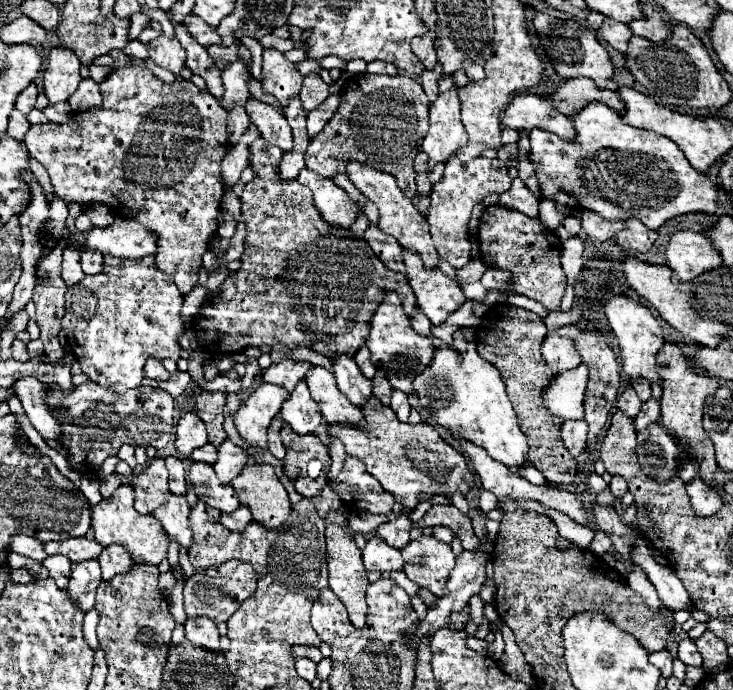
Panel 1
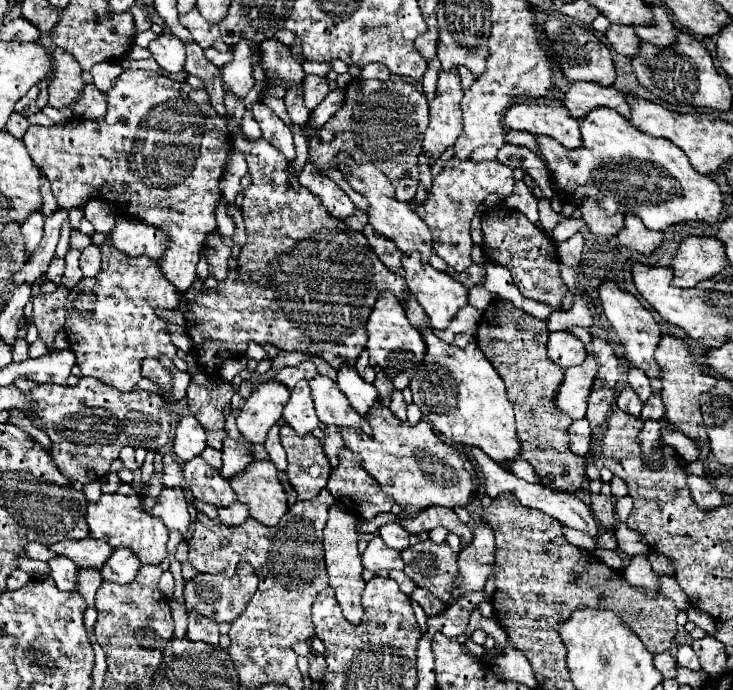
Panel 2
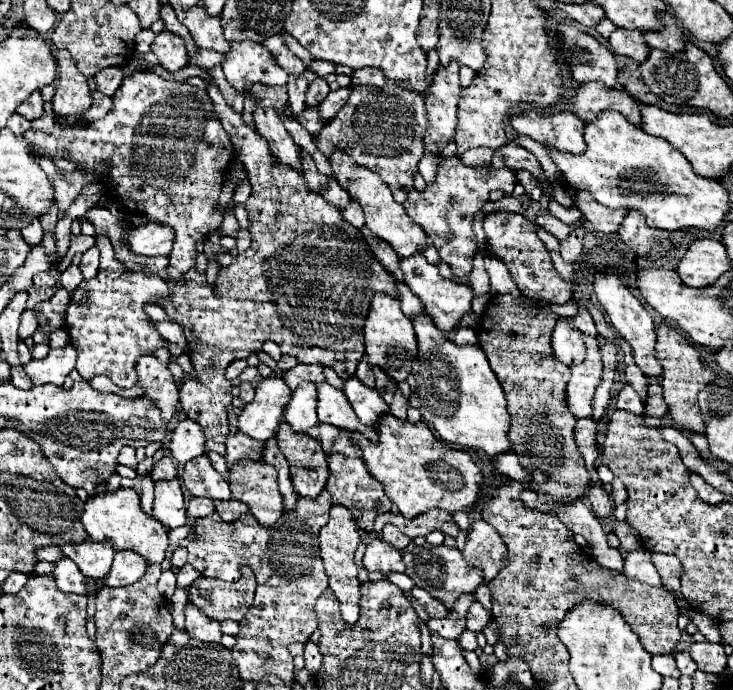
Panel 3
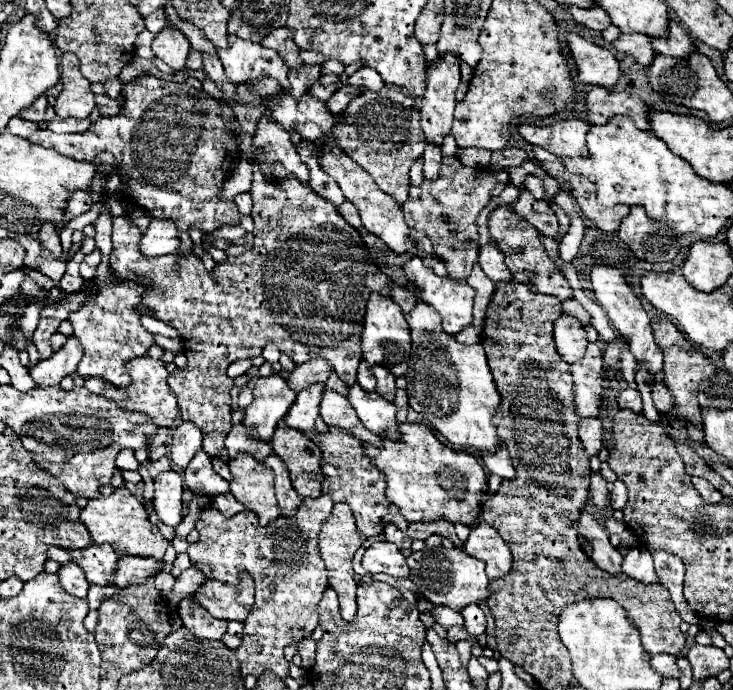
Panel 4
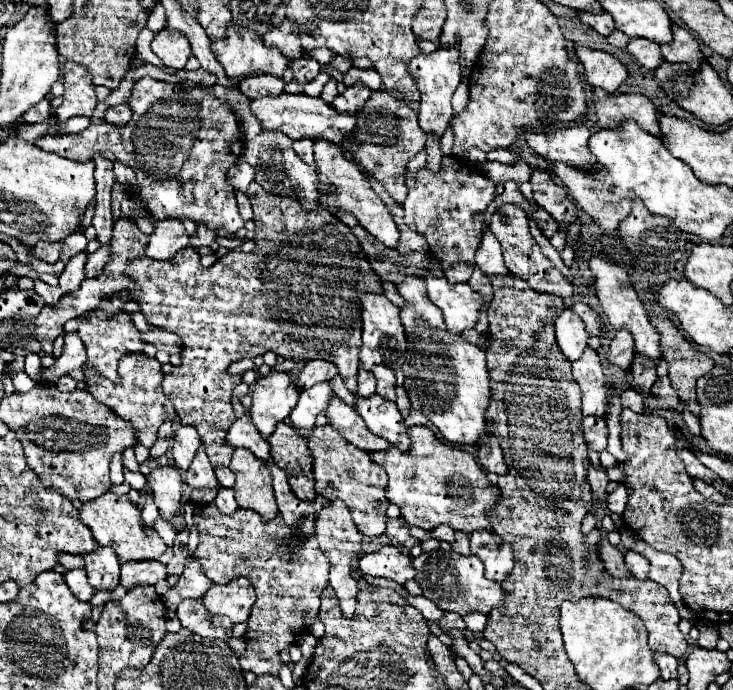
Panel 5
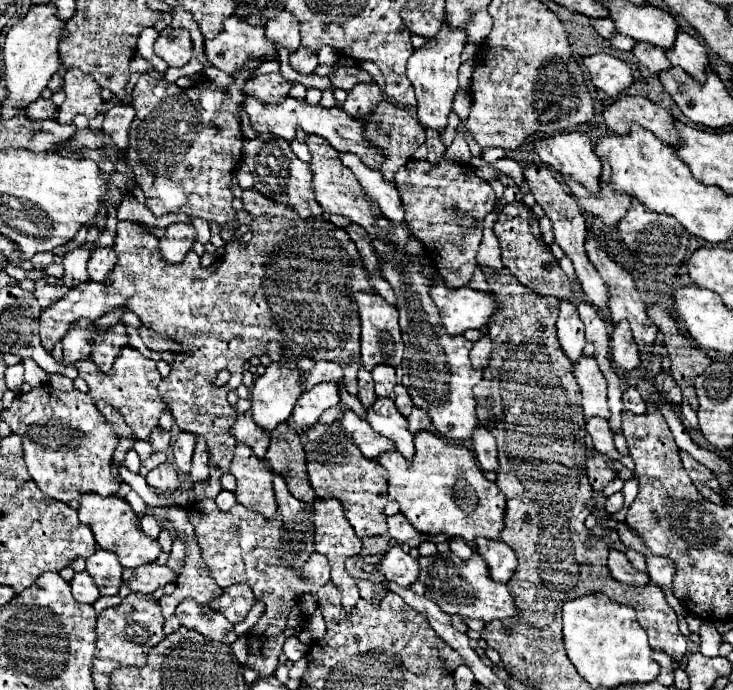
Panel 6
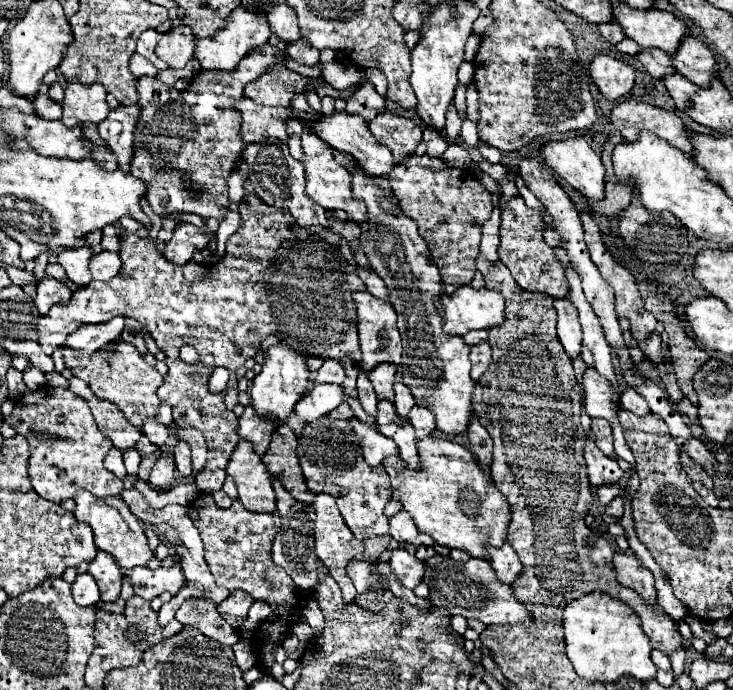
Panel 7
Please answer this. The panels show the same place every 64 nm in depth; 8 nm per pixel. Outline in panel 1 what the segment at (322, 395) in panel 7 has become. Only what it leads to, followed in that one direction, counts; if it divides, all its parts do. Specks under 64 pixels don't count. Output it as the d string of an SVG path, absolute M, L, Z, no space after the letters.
M300 380L300 384L296 384L290 398L282 404L280 416L284 418L284 422L288 422L292 426L292 430L296 434L310 434L316 430L316 426L320 426L320 422L322 422L320 410L316 408L316 402L312 400L304 380Z

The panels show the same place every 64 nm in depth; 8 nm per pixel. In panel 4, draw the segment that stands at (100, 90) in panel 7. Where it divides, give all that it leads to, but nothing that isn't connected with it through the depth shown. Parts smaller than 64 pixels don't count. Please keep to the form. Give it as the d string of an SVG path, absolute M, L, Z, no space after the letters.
M64 52L60 56L60 82L62 92L54 100L54 110L60 118L88 118L94 110L94 94L90 92L90 82L80 74L76 56Z

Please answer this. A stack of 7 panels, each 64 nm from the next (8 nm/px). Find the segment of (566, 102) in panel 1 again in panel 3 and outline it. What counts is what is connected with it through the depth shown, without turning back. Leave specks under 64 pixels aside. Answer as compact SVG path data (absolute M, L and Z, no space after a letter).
M600 82L580 84L574 94L574 106L576 106L576 116L584 122L594 120L604 110L618 110L632 124L640 126L638 102L632 96L628 96L626 92L606 88Z

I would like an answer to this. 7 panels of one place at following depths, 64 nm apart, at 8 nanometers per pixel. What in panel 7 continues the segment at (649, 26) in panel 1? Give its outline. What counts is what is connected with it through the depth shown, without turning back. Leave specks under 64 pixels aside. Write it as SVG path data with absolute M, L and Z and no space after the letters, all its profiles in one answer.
M684 36L676 54L672 54L674 68L686 76L690 82L700 84L702 88L708 88L710 78L716 74L716 60L712 50L702 44L702 40Z

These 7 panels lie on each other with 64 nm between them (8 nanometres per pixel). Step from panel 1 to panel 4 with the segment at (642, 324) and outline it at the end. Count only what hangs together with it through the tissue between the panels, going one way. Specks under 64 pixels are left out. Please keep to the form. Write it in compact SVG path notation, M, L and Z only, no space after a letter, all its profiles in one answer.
M594 266L592 268L592 274L590 274L590 280L592 280L592 288L594 288L594 294L596 294L596 300L598 304L606 310L612 326L620 332L620 336L624 336L630 344L630 350L632 354L636 356L638 364L642 364L644 368L648 368L652 374L660 371L663 368L663 355L656 342L654 342L654 336L652 336L652 328L650 328L650 318L646 314L646 310L642 308L638 296L632 292L632 288L626 284L624 276L618 274L620 270L616 268L610 268L610 266Z

